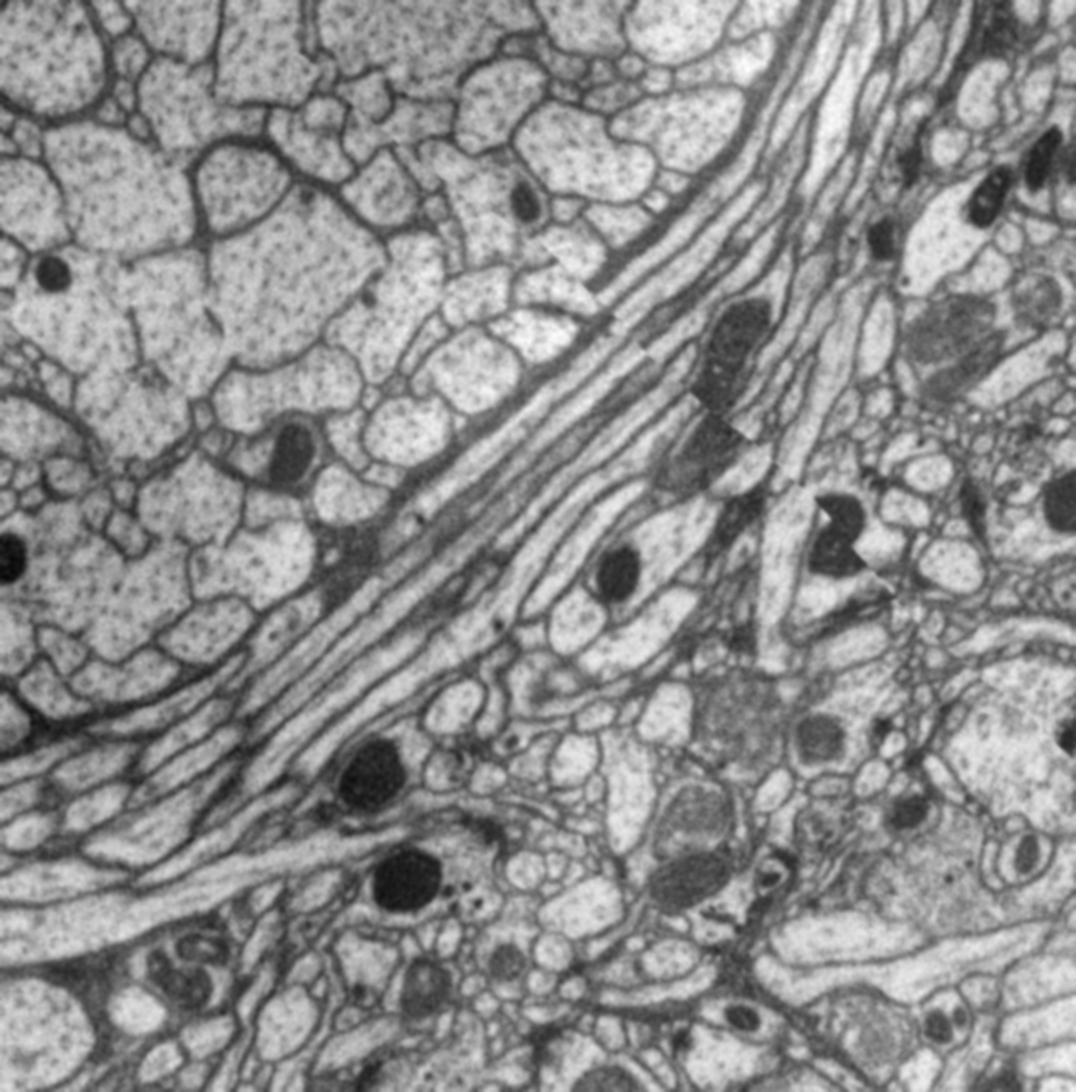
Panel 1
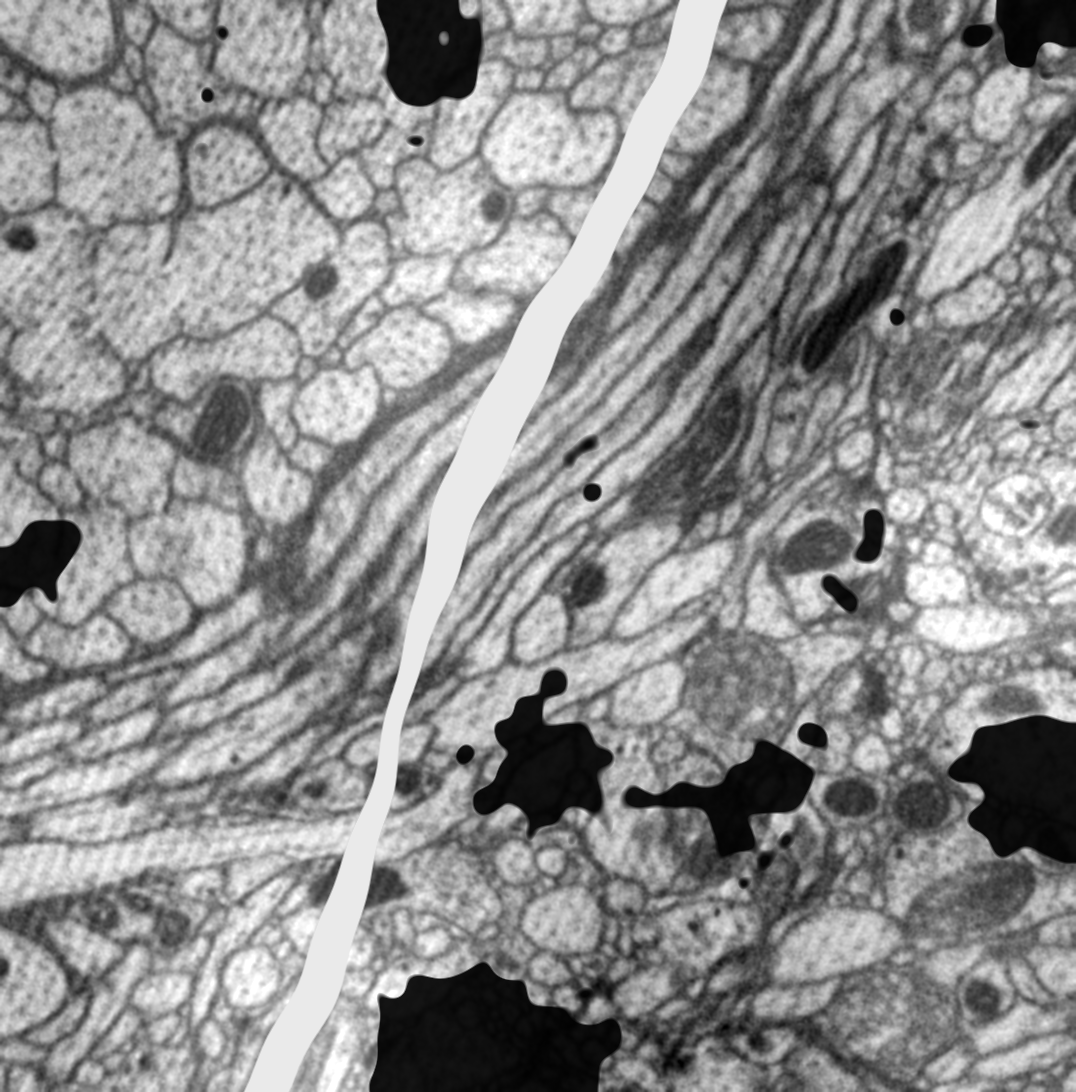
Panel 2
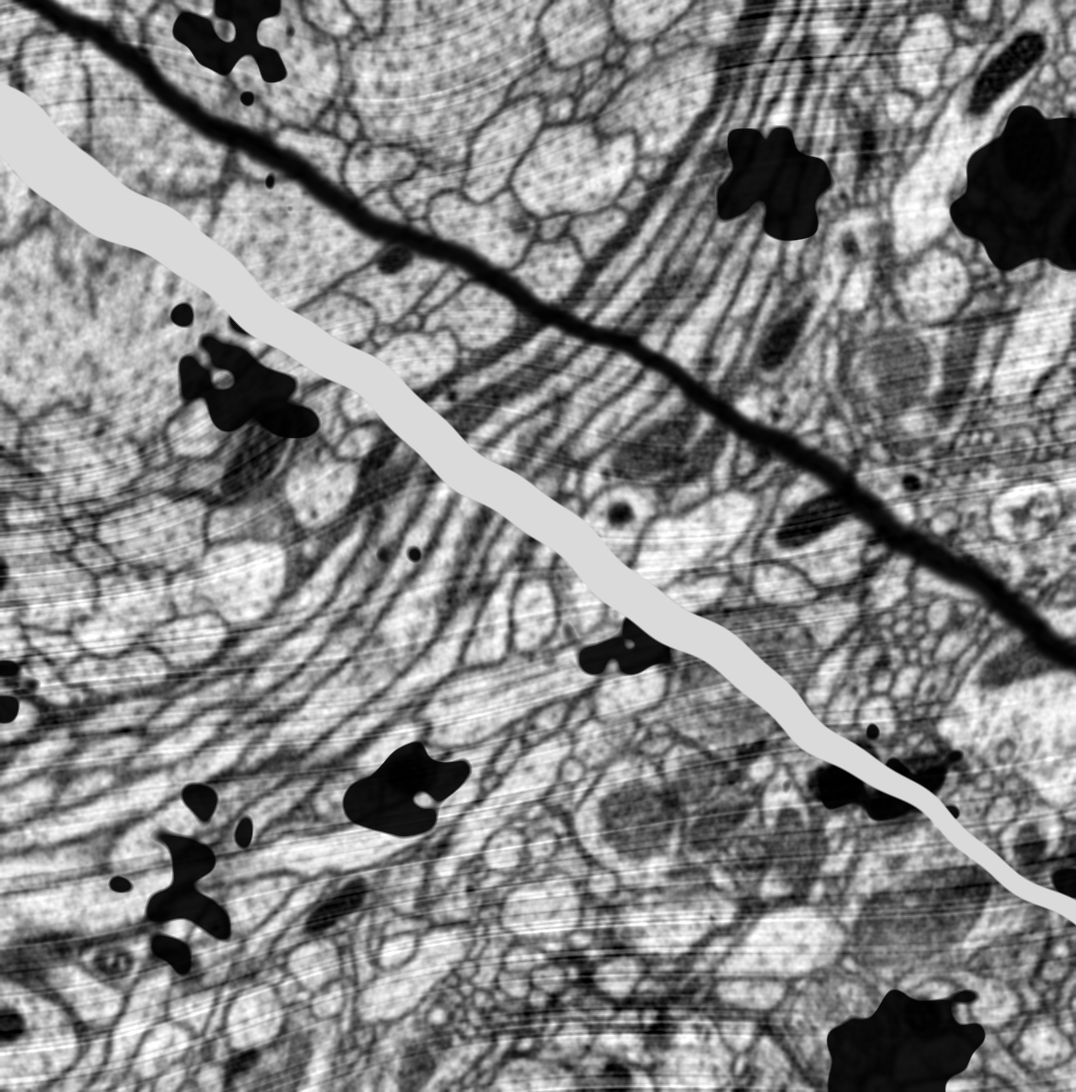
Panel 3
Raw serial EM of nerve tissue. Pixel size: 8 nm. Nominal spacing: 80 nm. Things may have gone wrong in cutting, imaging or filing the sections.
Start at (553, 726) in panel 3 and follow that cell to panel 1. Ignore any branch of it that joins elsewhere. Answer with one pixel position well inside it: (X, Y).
(602, 714)

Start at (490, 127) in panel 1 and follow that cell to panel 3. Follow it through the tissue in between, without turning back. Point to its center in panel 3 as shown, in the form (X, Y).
(504, 140)

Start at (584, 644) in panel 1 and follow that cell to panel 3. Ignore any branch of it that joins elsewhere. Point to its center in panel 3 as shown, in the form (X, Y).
(535, 613)

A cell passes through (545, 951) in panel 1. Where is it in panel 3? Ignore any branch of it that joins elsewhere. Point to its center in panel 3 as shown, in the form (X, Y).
(520, 959)

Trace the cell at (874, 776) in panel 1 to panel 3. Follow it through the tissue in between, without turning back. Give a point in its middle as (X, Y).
(878, 717)

